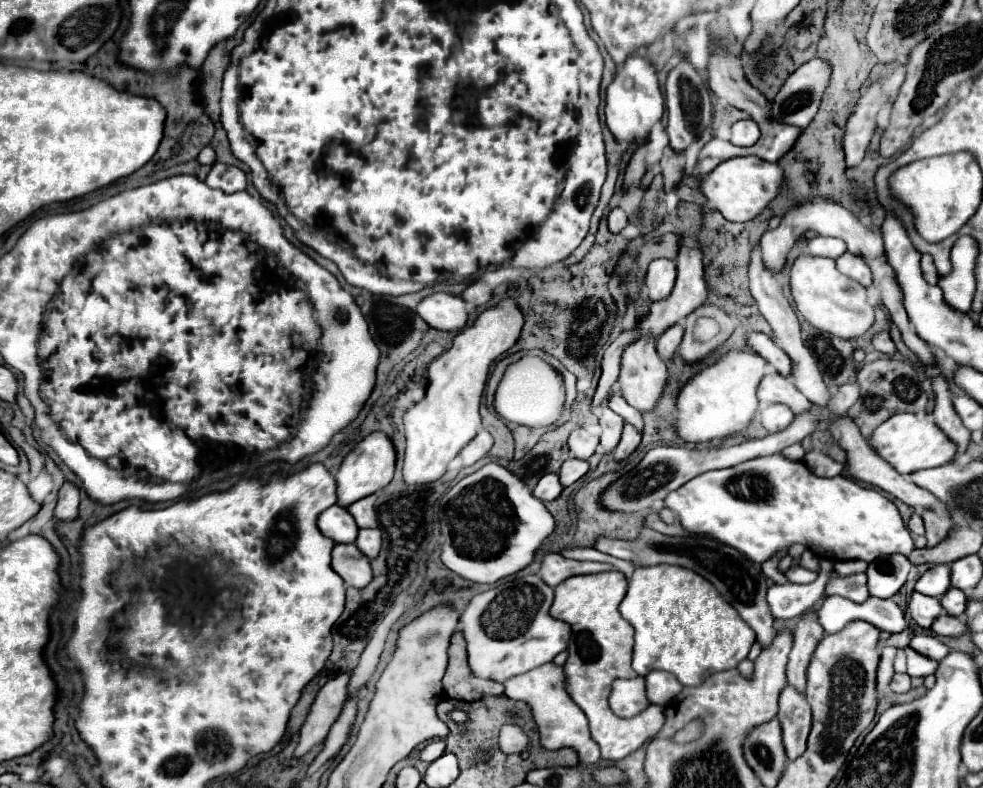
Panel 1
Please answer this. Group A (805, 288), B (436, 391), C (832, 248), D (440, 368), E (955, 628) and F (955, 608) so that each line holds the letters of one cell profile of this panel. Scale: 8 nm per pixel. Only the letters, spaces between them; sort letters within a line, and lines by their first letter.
A
B D
C
E
F

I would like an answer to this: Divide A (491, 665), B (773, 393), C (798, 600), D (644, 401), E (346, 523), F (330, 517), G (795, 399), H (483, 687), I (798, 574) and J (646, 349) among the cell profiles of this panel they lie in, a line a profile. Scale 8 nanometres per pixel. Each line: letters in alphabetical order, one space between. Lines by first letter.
A
B G
C
D J
E F
H
I

